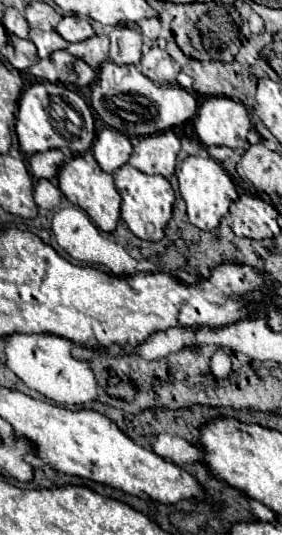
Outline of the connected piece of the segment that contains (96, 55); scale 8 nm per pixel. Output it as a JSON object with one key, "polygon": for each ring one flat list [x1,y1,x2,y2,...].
{"polygon":[[91,36,83,42,69,44,67,50,73,56,85,60,93,70,99,70,101,64,109,60,109,38,107,36]]}

